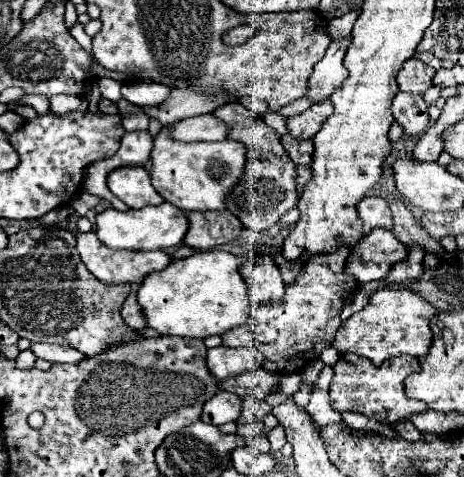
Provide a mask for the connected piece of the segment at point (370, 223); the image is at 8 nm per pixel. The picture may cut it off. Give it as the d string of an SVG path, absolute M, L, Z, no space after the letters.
M364 197L358 203L358 215L364 221L364 235L368 235L372 229L392 229L392 211L382 197Z

